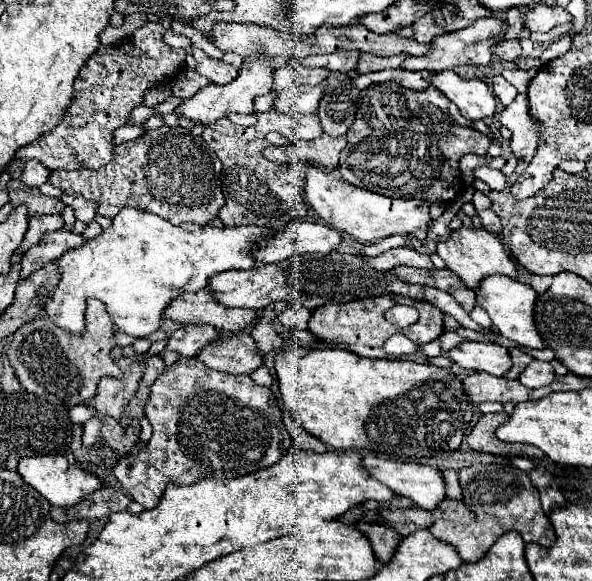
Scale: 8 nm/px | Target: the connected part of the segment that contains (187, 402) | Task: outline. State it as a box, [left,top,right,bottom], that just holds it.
[114,356,282,508]

